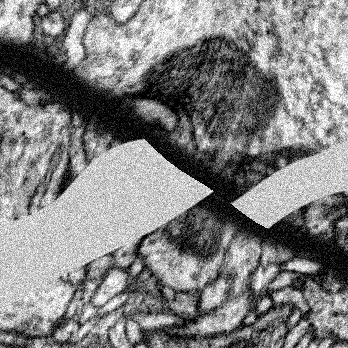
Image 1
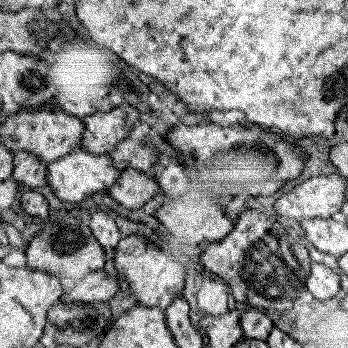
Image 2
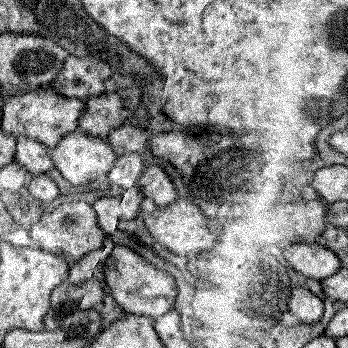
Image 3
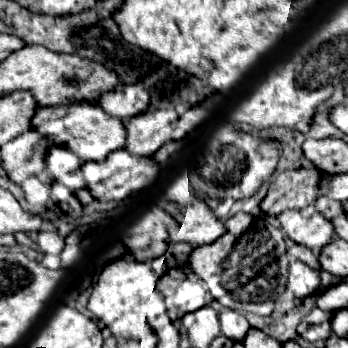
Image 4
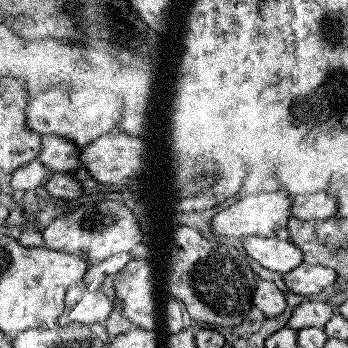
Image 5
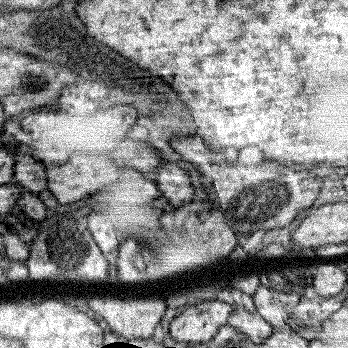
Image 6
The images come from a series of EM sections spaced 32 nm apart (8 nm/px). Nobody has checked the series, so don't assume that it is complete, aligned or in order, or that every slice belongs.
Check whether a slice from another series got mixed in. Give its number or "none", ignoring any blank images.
1

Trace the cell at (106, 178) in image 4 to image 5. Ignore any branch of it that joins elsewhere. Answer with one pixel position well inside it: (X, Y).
(117, 159)

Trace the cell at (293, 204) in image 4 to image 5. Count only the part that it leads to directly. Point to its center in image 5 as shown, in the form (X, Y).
(261, 215)

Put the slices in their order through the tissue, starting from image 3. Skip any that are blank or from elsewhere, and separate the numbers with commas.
3, 5, 2, 6, 4

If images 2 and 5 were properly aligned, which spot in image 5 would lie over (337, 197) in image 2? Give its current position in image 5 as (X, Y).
(287, 212)

